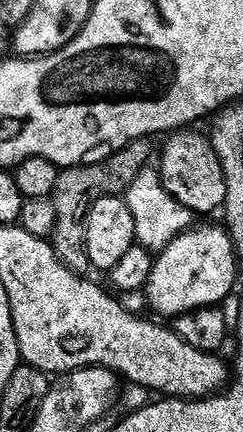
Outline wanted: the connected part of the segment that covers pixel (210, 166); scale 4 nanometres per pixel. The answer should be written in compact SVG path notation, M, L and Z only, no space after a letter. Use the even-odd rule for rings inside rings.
M181 130L168 137L169 145L161 156L159 171L166 190L194 214L224 209L227 198L227 178L219 154L215 154L212 139L193 130Z

